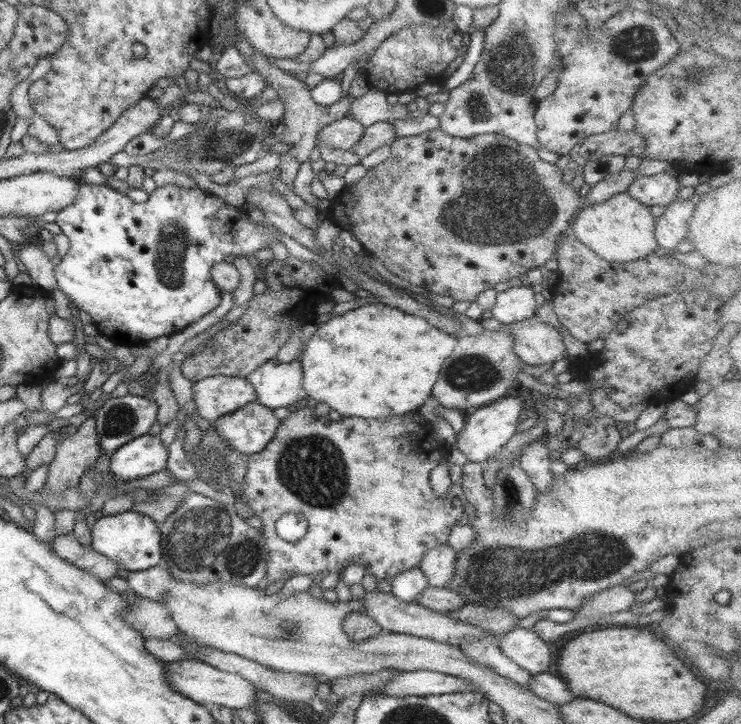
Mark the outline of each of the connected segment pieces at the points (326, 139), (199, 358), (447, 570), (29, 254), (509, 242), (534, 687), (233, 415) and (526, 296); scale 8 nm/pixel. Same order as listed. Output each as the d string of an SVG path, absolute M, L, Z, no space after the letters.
M342 118L331 124L324 126L318 132L317 141L323 142L332 148L340 148L340 150L349 150L354 146L362 134L364 134L365 126L352 118Z
M290 254L283 261L274 259L267 262L258 277L268 284L265 293L254 295L238 322L212 336L208 348L181 362L182 375L193 384L202 378L217 375L246 379L268 361L277 359L292 331L298 325L312 321L318 305L334 301L331 289L342 287L336 277L320 265L302 261Z
M446 542L443 545L431 548L423 554L419 569L427 576L428 587L448 588L448 581L454 574L457 552Z
M42 244L20 246L19 249L19 258L26 266L26 273L30 274L33 284L41 286L46 291L57 288L55 266L52 258L42 250Z
M434 129L416 136L396 138L391 144L391 155L380 164L367 169L366 175L358 182L346 185L330 203L327 218L333 220L340 229L348 230L360 242L363 253L381 262L392 274L407 280L414 286L421 286L427 291L440 296L451 296L455 303L463 300L475 301L478 294L488 288L494 288L498 282L527 274L531 269L544 266L555 254L560 237L571 226L575 216L580 212L579 192L570 183L562 181L563 172L555 164L543 161L536 148L518 144L514 139L504 135L488 133L472 138L456 138L446 134L442 129Z
M554 671L535 674L529 680L527 687L538 698L550 701L554 705L561 705L576 699L573 698L568 686L564 684L564 681Z
M257 400L214 421L215 431L236 452L257 454L266 449L280 428L281 419Z
M510 287L497 292L496 304L492 316L502 325L512 325L535 316L536 299L530 287Z

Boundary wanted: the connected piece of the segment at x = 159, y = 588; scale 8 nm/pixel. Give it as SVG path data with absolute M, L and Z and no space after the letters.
M163 563L143 571L130 571L126 579L128 586L138 597L161 602L164 594L172 588L174 577Z

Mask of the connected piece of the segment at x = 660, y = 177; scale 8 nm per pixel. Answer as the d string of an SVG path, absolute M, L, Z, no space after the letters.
M666 172L644 174L630 184L627 192L634 200L652 206L667 206L676 200L680 188L679 179Z

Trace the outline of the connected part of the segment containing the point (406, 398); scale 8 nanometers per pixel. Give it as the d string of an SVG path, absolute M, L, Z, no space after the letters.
M375 301L352 309L343 316L333 317L318 327L307 341L300 362L303 369L303 388L308 398L326 402L342 416L380 418L388 414L406 414L420 408L430 398L434 382L438 380L438 372L444 361L454 353L456 346L457 338L436 330L425 319Z

